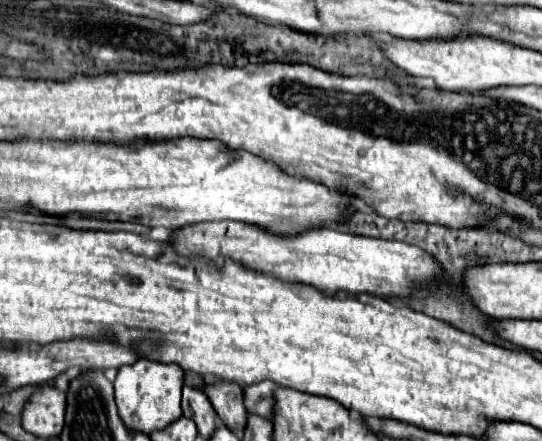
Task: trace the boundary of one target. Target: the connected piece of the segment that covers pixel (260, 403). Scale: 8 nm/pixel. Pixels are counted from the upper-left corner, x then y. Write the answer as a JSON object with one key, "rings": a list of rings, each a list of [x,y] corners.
{"rings":[[[259,382],[259,384],[243,388],[247,412],[267,418],[267,420],[273,420],[273,414],[275,414],[273,392],[275,392],[275,388],[277,388],[277,384],[273,384],[273,382]]]}

